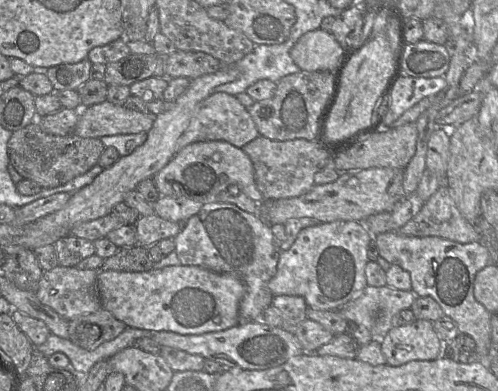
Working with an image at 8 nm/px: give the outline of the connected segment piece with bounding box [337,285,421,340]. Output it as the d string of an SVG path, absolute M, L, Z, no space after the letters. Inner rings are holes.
M367 285L354 299L337 310L347 320L362 324L380 340L394 327L393 318L403 309L410 309L417 297L412 290L399 290L387 285Z

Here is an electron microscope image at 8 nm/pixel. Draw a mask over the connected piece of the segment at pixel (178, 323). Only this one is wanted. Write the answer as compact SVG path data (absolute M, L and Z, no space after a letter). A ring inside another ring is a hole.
M168 266L162 269L152 269L145 272L127 272L114 270L100 270L96 283L97 291L101 300L102 308L111 312L114 317L125 323L127 327L138 328L149 331L169 331L181 335L200 335L209 332L222 331L239 324L239 304L245 293L243 282L236 276L216 273L197 266Z

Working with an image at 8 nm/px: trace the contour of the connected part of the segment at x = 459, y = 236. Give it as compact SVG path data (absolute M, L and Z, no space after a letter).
M440 185L420 211L399 228L398 233L440 237L460 244L482 242L481 232L461 215L447 185Z

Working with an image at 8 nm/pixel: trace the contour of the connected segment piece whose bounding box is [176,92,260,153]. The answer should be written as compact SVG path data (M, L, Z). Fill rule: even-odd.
M224 92L212 93L196 106L189 126L177 142L176 153L189 144L205 141L225 141L242 149L259 135L247 108L236 96Z

